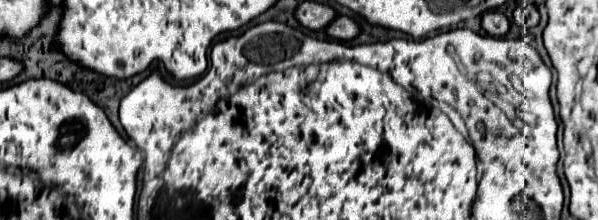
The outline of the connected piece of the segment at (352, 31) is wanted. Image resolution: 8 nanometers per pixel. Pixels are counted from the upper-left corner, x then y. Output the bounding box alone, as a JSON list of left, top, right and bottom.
[325,16,359,40]

